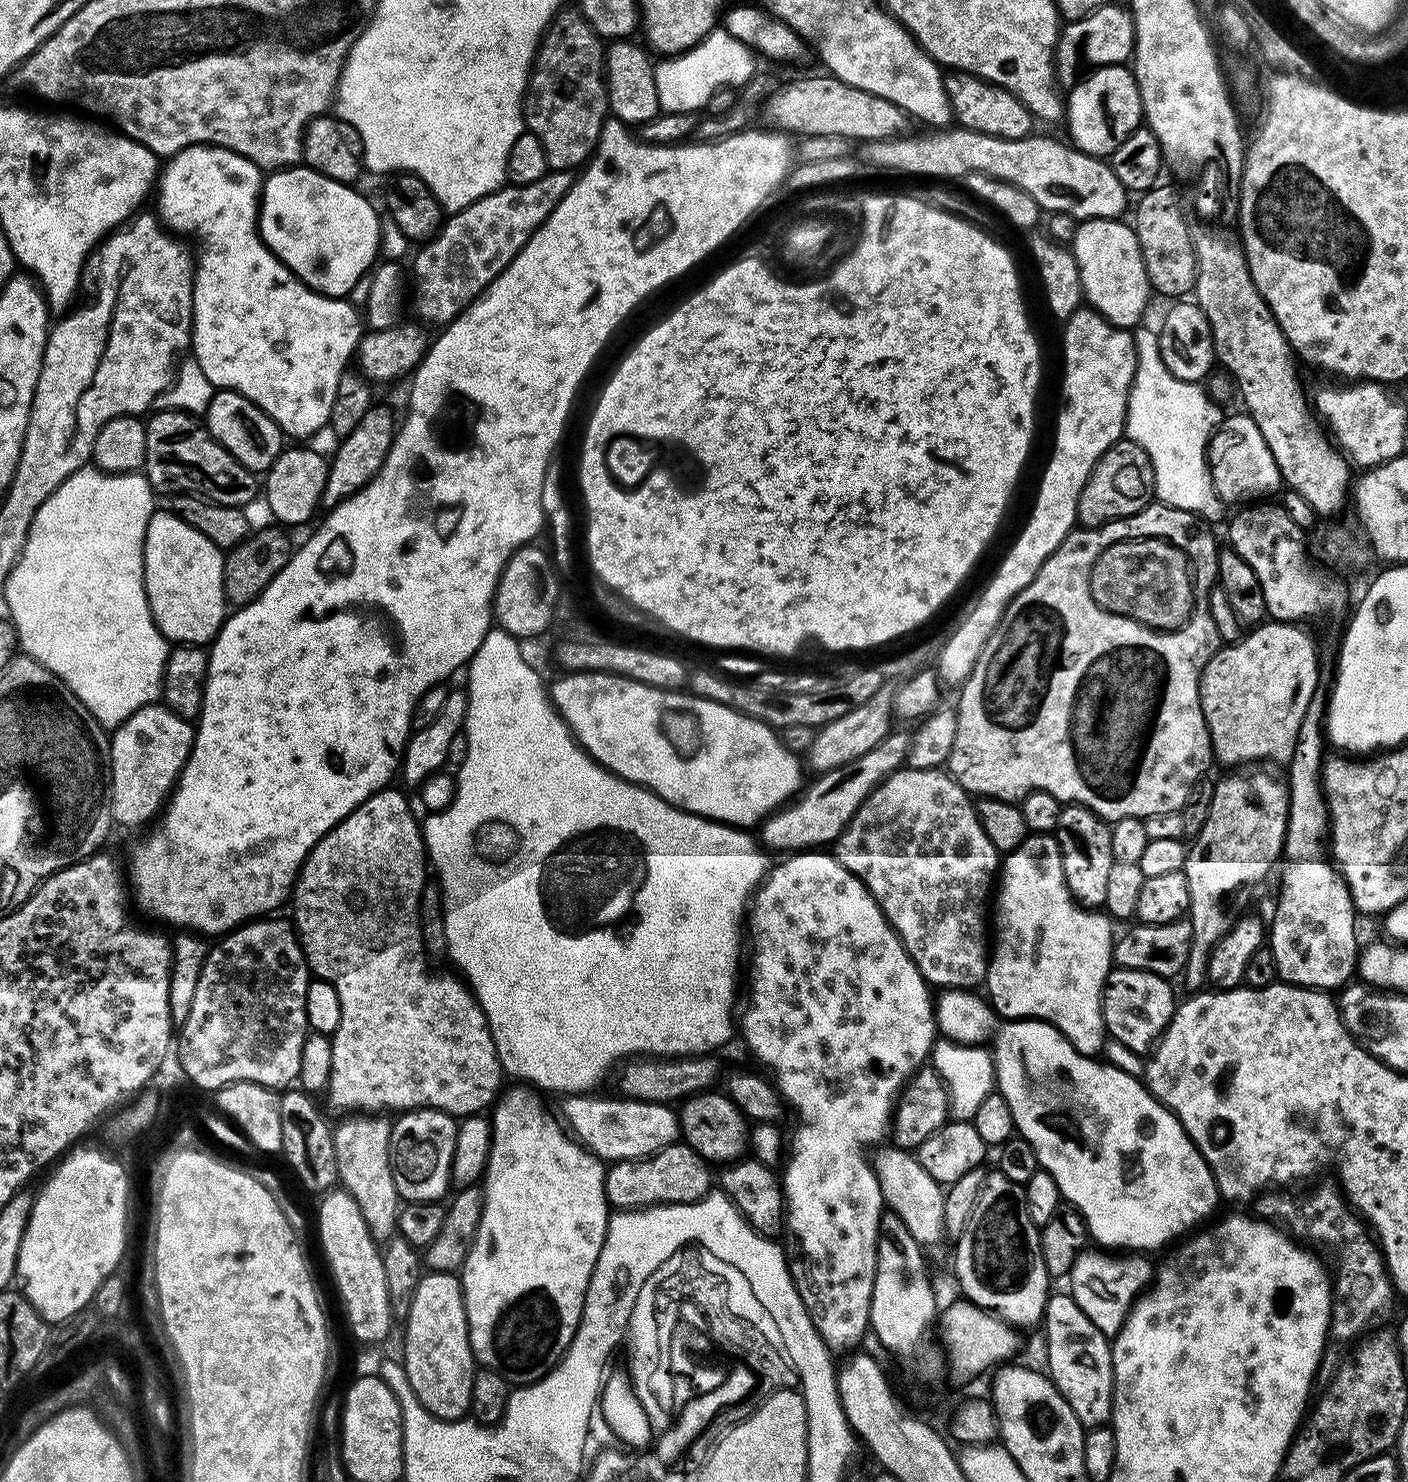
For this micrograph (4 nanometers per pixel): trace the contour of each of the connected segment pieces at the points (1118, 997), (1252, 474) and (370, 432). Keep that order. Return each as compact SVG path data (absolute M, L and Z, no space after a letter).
M1113 967L1104 984L1104 1026L1109 1037L1112 1036L1124 1048L1132 1052L1147 1053L1163 1036L1172 1015L1177 1010L1178 999L1172 993L1167 979L1146 970L1130 970Z
M1241 412L1230 417L1227 415L1221 421L1209 440L1209 453L1214 455L1210 464L1212 485L1216 495L1226 504L1258 500L1263 497L1261 494L1270 494L1282 486L1280 471L1274 462L1272 451L1266 446L1266 440L1257 424L1247 413Z
M378 404L366 410L358 426L339 441L340 449L337 450L336 457L331 457L328 481L324 487L322 504L325 509L335 508L343 500L349 500L353 494L365 488L386 462L392 439L398 431L398 420L392 417L392 412L386 405Z

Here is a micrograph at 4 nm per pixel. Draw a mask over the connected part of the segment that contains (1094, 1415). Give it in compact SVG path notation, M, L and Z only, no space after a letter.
M1071 1294L1064 1296L1049 1295L1048 1305L1044 1308L1044 1319L1042 1321L1042 1329L1044 1328L1044 1340L1048 1343L1048 1368L1047 1375L1050 1377L1053 1386L1062 1394L1062 1398L1066 1398L1066 1402L1070 1402L1070 1410L1074 1410L1078 1422L1086 1430L1093 1428L1103 1428L1111 1421L1112 1418L1112 1395L1114 1394L1114 1370L1112 1369L1112 1346L1109 1337L1102 1334L1102 1330L1098 1330L1098 1326L1094 1326L1094 1322L1090 1322L1090 1318L1086 1318L1086 1314L1082 1314L1082 1309L1078 1306L1078 1302L1074 1302Z

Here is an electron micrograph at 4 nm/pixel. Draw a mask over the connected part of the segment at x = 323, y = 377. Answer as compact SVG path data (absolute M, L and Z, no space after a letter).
M216 144L184 148L167 164L168 169L165 172L163 169L158 180L159 219L173 233L185 232L200 240L200 256L198 252L194 260L190 341L190 352L196 355L196 360L179 361L171 386L154 398L152 408L158 412L178 410L204 414L214 389L227 390L250 398L250 402L274 418L285 437L312 436L325 431L338 394L339 378L349 367L348 359L351 361L357 355L362 337L359 314L347 304L347 299L313 292L264 245L258 227L262 191L262 170L258 165Z

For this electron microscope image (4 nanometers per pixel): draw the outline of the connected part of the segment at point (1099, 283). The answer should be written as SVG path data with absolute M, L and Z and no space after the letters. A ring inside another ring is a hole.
M1120 218L1079 221L1070 251L1077 262L1085 301L1112 324L1131 329L1143 321L1141 318L1152 299L1152 291L1136 229L1131 223L1123 222ZM1088 248L1108 248L1108 260L1112 260L1112 264L1084 264L1084 252L1088 252Z

